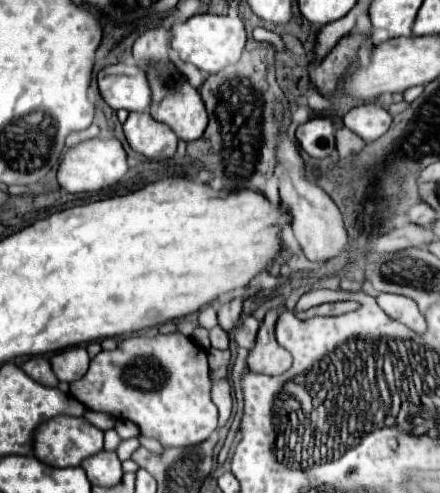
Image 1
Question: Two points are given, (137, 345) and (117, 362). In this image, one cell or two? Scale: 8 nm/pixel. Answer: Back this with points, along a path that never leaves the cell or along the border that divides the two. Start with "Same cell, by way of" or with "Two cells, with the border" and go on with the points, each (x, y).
Same cell, by way of (128, 356)

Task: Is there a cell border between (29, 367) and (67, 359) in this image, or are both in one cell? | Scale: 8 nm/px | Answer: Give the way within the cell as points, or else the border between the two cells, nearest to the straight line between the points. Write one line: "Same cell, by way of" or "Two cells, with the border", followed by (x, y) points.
Two cells, with the border (48, 356), (52, 370), (54, 371), (54, 374), (59, 378), (59, 382)

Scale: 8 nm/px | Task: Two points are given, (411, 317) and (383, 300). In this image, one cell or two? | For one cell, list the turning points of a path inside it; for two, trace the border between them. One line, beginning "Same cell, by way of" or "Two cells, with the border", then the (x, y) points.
Same cell, by way of (398, 305)

